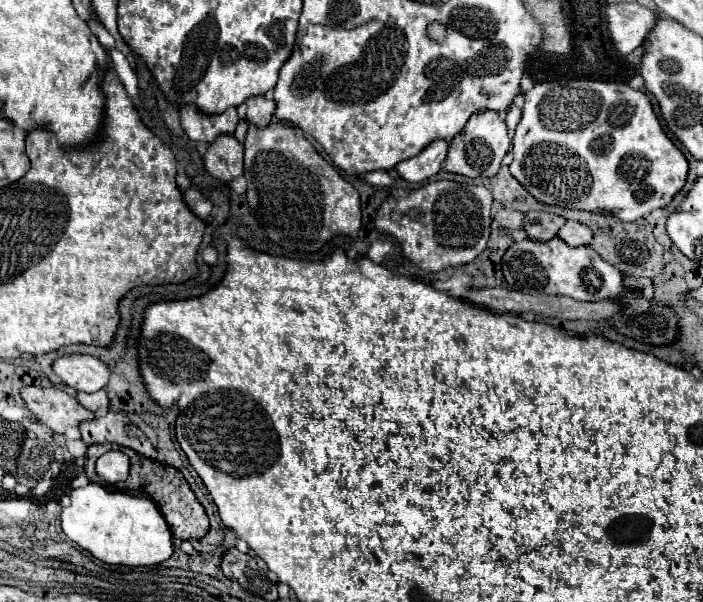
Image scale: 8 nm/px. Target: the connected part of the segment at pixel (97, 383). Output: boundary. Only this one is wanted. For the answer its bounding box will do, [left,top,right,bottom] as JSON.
[53,354,107,392]

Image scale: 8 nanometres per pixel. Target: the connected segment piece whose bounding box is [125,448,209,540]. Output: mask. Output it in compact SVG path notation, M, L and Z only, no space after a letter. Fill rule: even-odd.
M125 448L125 454L129 454L129 458L131 458L131 472L129 472L129 478L125 480L125 490L135 496L151 498L159 506L159 510L175 538L181 538L181 540L203 538L209 530L209 518L207 518L203 506L199 504L199 500L195 498L193 490L189 488L187 480L183 478L183 474L173 466L149 460L133 450Z

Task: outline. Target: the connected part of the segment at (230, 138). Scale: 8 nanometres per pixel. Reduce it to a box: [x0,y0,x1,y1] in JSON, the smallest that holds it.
[203,134,243,182]

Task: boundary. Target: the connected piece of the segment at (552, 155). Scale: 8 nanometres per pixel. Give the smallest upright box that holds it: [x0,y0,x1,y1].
[511,80,687,222]

